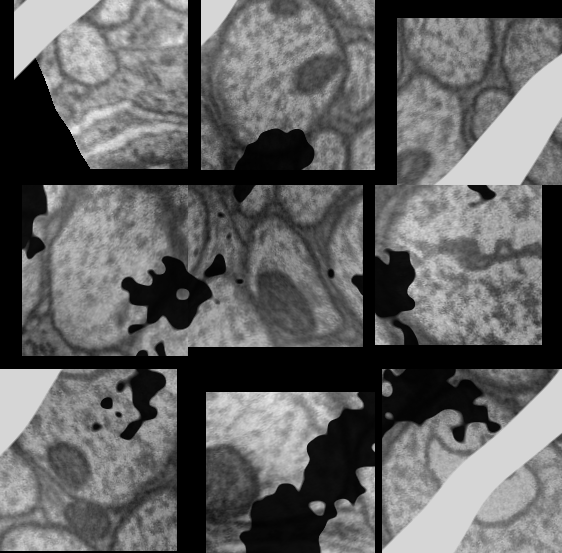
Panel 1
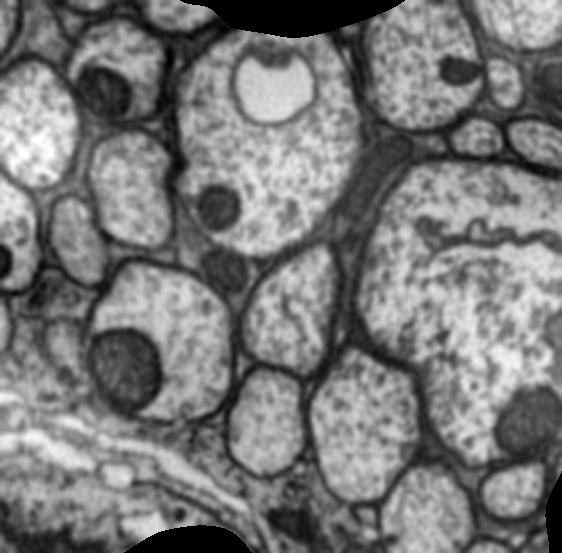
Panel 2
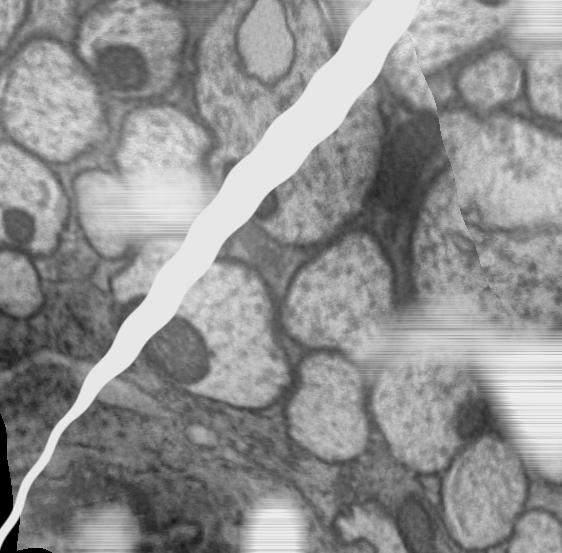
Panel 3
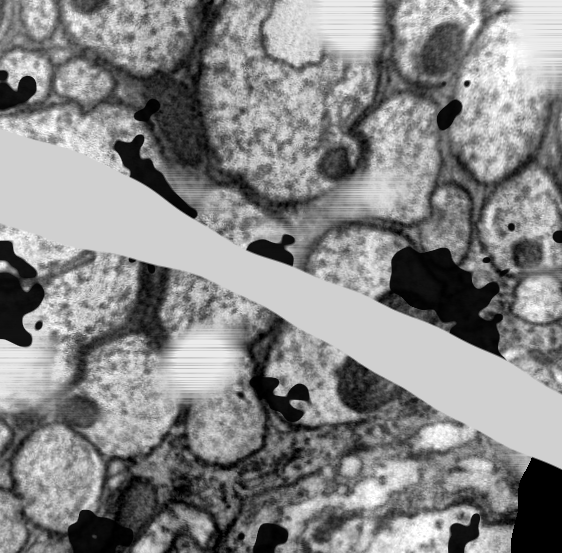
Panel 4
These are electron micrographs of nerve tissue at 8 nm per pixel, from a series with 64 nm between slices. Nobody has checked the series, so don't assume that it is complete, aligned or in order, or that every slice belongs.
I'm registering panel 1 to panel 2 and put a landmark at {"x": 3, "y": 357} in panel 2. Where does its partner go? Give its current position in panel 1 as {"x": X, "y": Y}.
{"x": 112, "y": 83}

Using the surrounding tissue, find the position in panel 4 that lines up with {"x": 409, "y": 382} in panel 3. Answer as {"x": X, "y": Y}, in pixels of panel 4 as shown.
{"x": 146, "y": 378}

